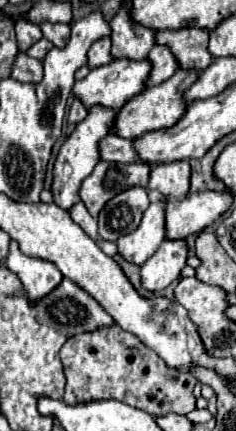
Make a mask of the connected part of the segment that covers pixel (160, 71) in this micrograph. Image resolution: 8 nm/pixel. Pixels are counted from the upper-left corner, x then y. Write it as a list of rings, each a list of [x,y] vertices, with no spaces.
[[[155,45],[149,53],[149,61],[153,65],[149,85],[159,85],[167,81],[179,69],[179,63],[175,61],[175,55],[171,53],[171,49],[167,49],[167,45]]]

